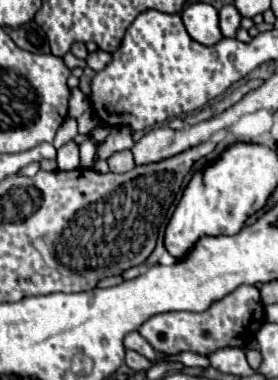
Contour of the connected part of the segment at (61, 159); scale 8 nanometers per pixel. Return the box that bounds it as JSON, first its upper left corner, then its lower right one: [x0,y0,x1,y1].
[57,141,81,171]

